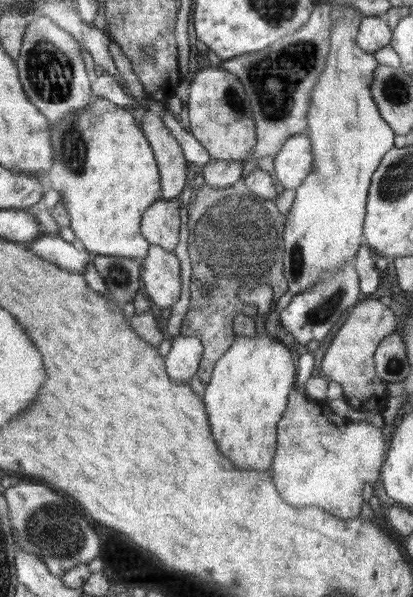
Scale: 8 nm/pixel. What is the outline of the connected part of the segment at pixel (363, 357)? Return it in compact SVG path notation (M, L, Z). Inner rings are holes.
M365 300L357 302L352 308L346 311L343 316L345 322L341 324L334 338L331 340L326 349L325 356L321 360L319 366L320 374L327 379L337 382L342 388L342 398L344 401L357 412L365 412L365 414L381 413L385 409L388 392L386 391L386 383L381 377L378 377L374 371L373 353L377 345L395 329L395 319L391 310L377 300Z

